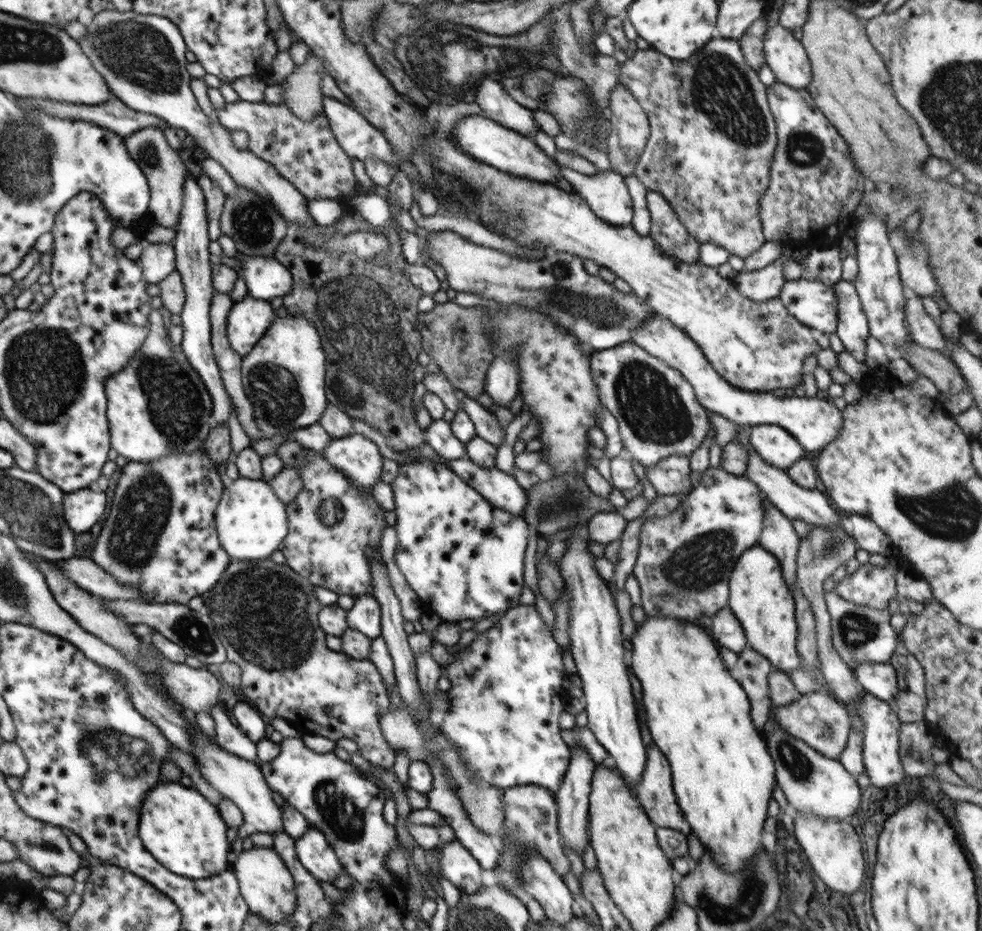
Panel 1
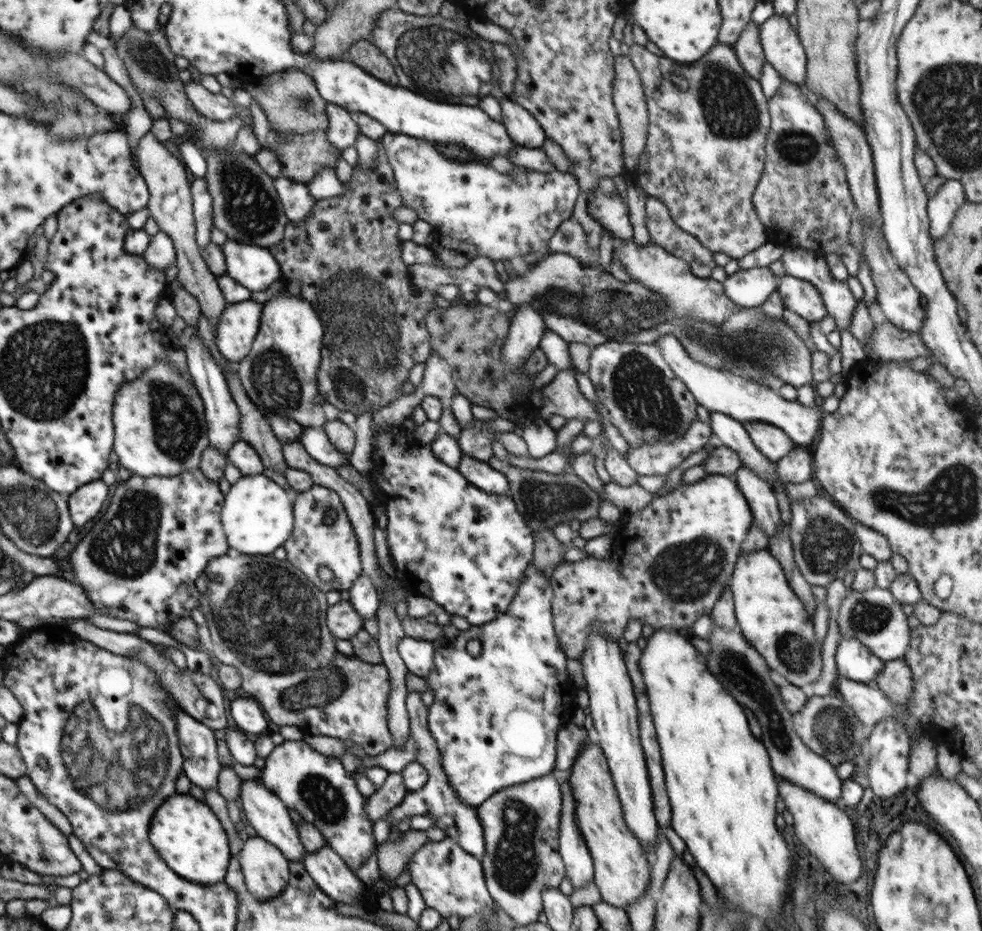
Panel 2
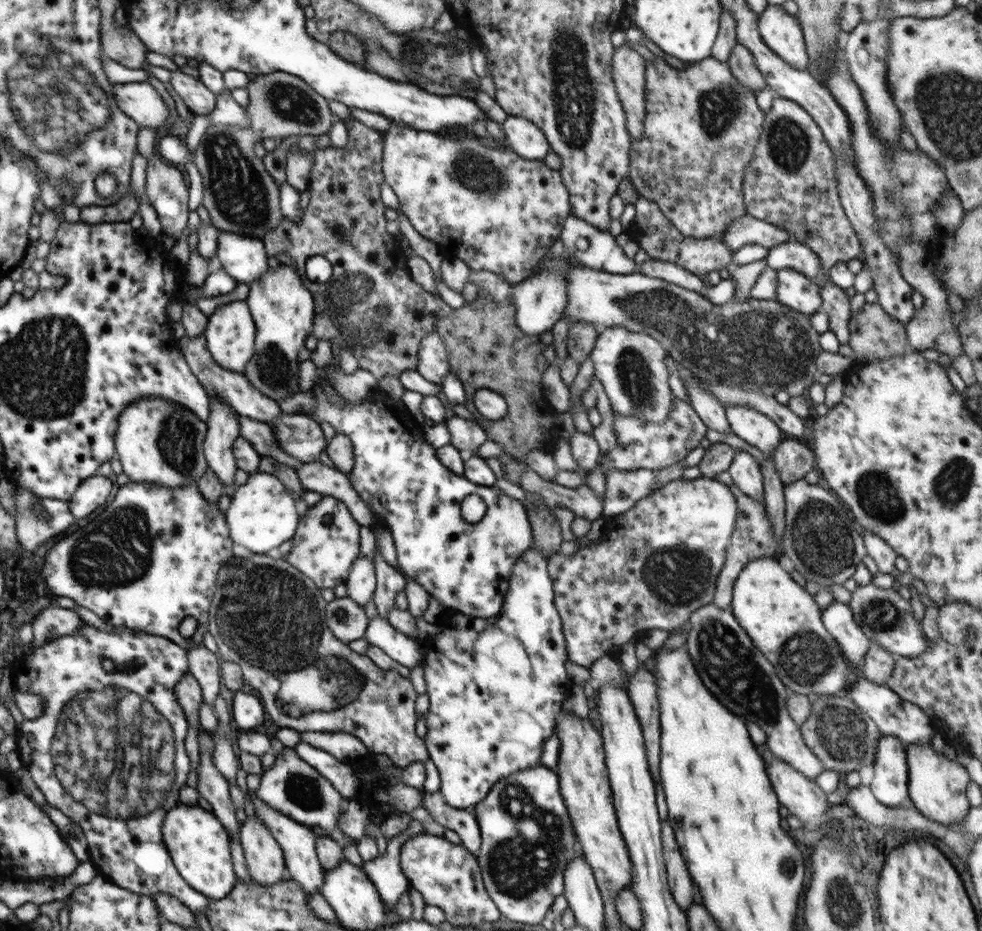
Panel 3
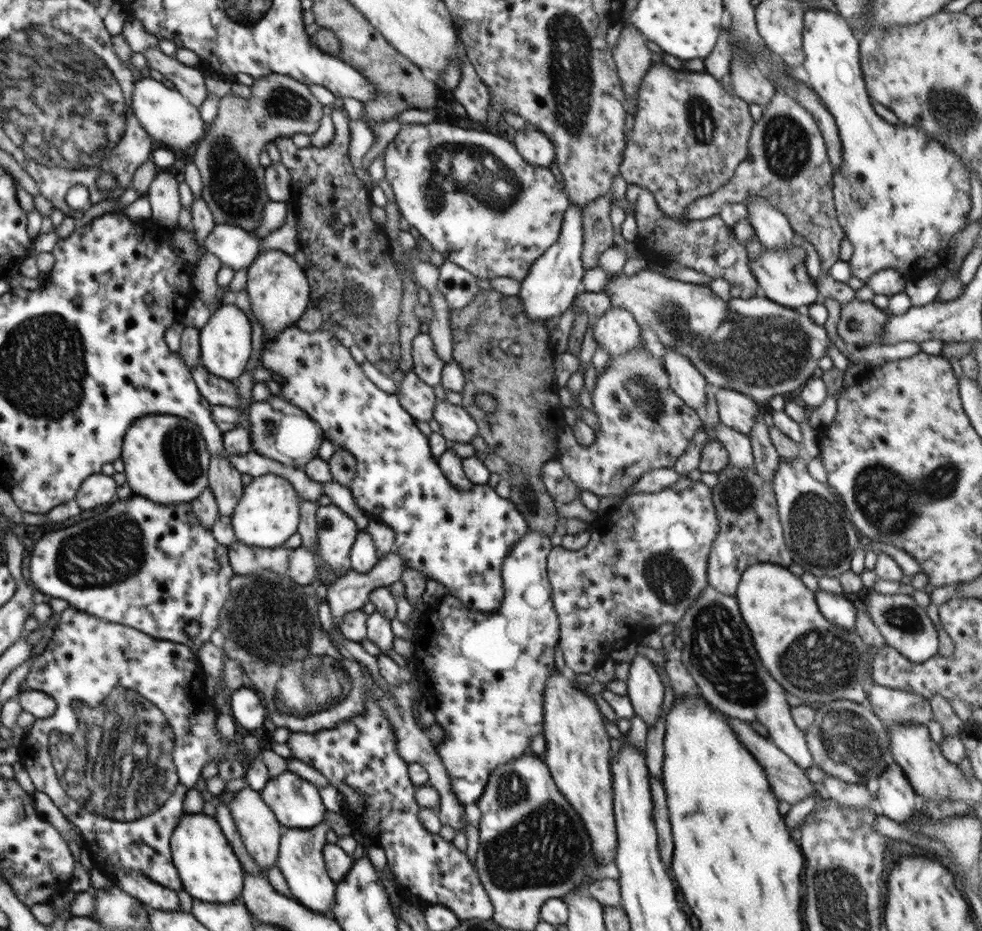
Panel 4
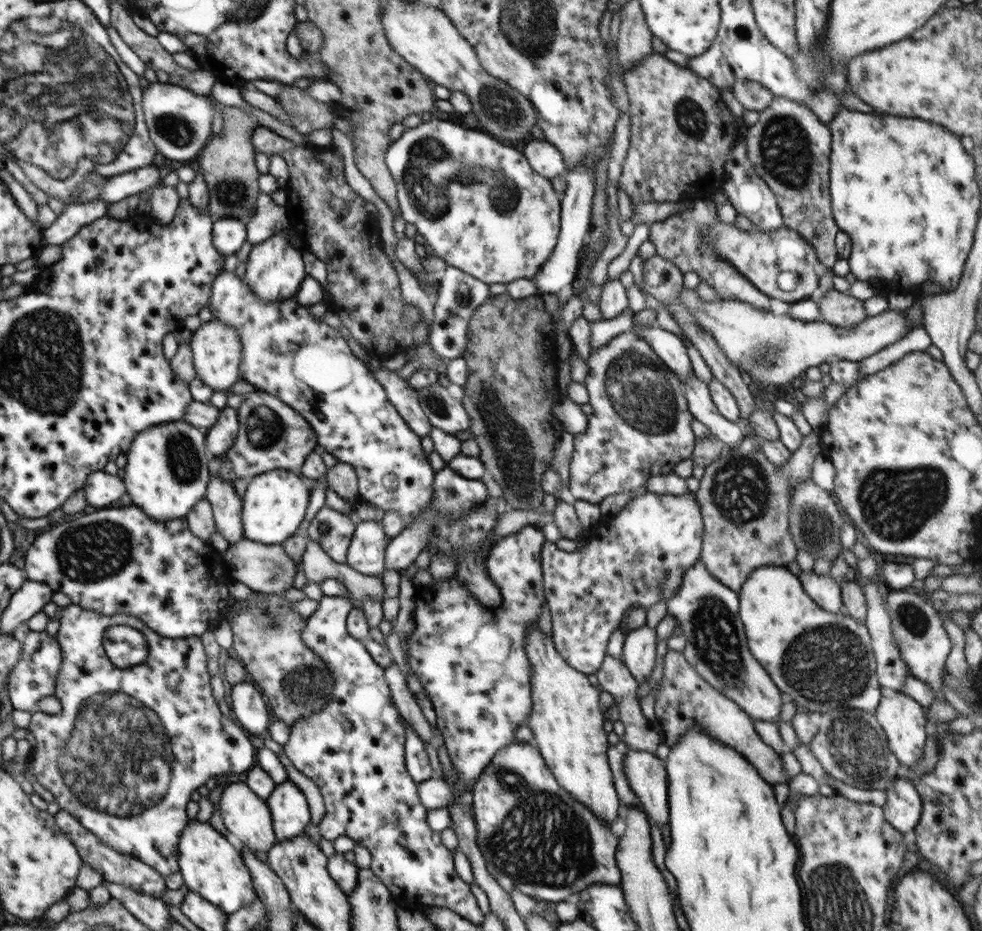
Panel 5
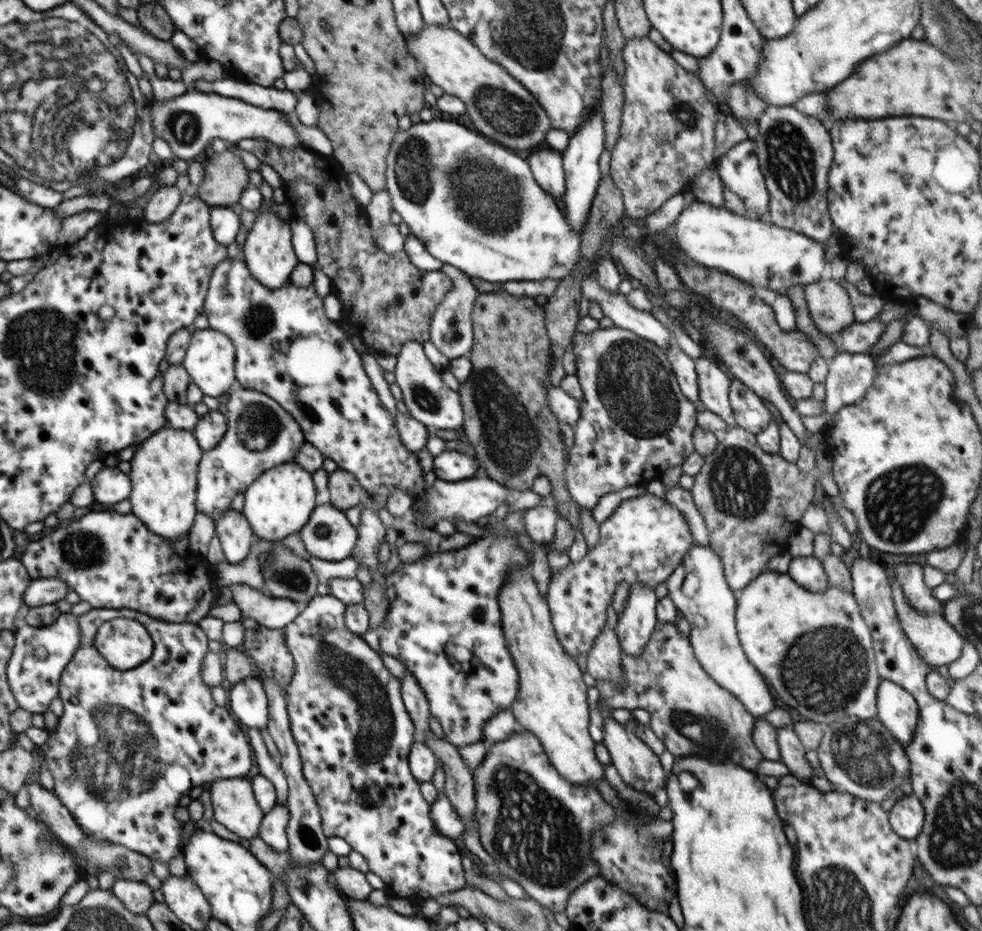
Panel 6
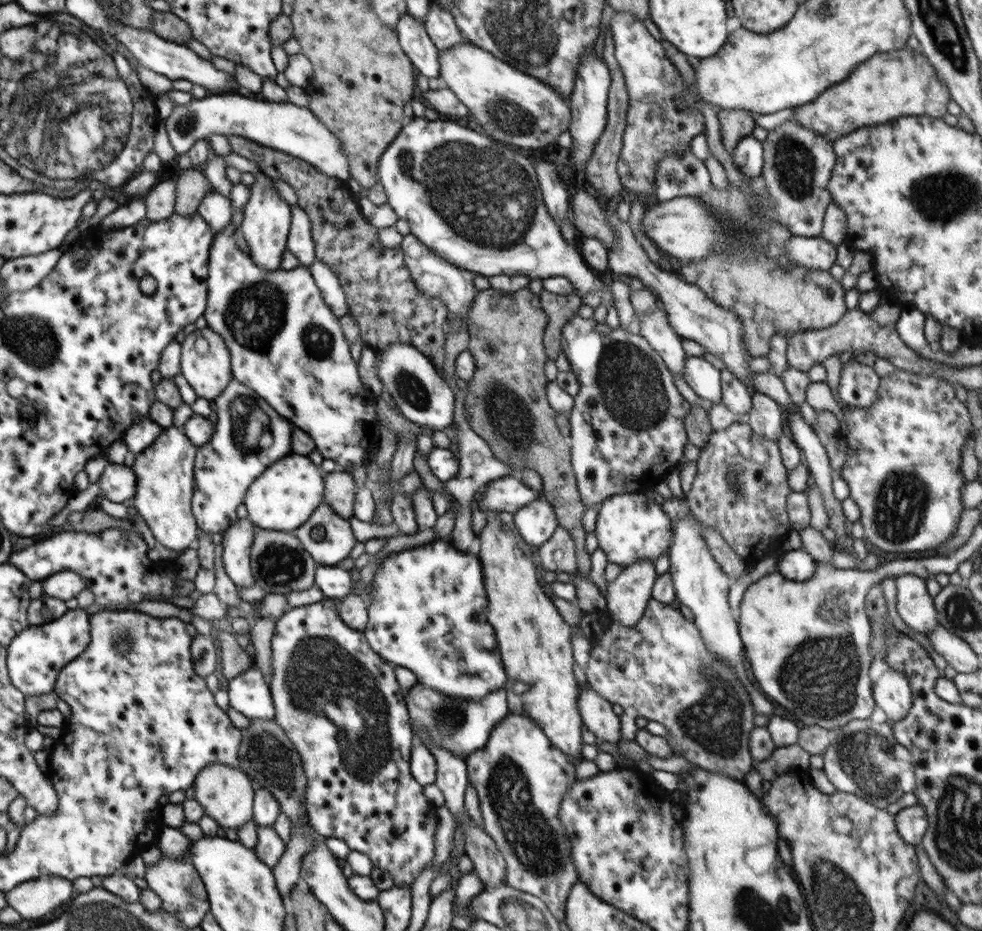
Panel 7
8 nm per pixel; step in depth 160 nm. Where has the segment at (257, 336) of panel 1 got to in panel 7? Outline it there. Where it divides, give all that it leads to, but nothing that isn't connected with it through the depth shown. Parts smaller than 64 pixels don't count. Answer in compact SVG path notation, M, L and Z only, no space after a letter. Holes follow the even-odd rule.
M211 328L196 329L188 336L181 336L181 369L182 376L190 383L192 388L195 388L196 394L199 397L207 398L214 401L217 396L228 386L228 383L233 379L231 373L231 354L228 350L224 338L216 332L212 332ZM198 338L204 338L208 344L208 350L198 350L196 342Z

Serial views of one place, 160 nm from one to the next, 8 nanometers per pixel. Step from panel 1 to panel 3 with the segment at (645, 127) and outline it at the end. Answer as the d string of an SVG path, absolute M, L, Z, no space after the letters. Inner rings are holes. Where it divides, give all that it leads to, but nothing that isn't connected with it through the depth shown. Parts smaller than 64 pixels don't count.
M624 43L614 50L612 63L616 93L626 114L631 141L638 141L644 133L646 61L631 45Z

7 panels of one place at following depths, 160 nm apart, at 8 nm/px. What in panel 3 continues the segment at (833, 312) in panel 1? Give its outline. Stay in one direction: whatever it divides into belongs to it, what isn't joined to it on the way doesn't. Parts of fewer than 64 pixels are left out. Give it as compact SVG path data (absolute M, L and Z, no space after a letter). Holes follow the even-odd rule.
M782 268L777 271L777 300L788 308L813 315L823 303L820 287L804 273Z

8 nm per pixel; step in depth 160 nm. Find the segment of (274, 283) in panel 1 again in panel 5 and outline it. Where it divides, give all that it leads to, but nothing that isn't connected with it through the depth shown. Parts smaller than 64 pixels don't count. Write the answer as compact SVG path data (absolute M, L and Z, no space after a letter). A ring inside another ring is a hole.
M220 218L213 221L213 245L224 256L235 255L242 248L242 244L250 238L250 234L251 224L235 218Z

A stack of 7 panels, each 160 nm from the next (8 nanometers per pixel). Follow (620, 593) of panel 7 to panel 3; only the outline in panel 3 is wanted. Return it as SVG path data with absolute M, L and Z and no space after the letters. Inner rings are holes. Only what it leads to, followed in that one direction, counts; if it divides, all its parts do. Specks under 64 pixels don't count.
M642 669L639 675L630 678L627 693L641 724L652 778L655 784L661 784L659 769L661 726L657 685L658 681L653 674Z

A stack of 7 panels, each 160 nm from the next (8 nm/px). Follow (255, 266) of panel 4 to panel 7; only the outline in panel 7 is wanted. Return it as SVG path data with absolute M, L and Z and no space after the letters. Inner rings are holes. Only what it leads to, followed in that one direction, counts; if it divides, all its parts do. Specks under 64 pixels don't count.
M260 173L256 183L250 186L250 201L242 208L244 218L238 230L250 248L251 259L264 270L281 268L282 255L287 249L287 238L291 225L291 206L279 195L273 179Z

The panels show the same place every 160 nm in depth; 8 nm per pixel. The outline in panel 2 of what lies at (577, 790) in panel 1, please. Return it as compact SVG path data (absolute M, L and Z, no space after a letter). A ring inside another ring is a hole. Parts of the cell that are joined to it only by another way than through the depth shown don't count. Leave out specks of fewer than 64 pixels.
M567 781L562 782L562 808L558 852L565 864L565 878L577 889L593 880L593 860L580 827L574 822L575 798L573 788Z

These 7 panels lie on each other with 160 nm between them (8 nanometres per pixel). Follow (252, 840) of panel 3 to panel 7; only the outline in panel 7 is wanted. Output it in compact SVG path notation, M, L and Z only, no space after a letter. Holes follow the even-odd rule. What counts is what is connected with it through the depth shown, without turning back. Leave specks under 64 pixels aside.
M213 762L203 768L193 784L196 799L205 810L205 814L226 828L241 828L253 822L253 798L255 787L242 769L232 768L221 762Z

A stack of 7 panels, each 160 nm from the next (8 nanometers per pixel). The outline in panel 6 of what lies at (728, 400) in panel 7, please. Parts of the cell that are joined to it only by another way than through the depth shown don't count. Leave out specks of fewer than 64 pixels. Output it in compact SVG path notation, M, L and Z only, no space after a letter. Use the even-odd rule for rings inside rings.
M732 378L729 399L737 426L752 434L760 434L773 420L762 399L741 380Z

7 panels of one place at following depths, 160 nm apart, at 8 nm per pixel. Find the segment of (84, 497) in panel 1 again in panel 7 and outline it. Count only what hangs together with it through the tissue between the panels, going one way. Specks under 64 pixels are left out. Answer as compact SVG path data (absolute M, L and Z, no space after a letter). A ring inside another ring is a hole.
M108 463L97 481L103 498L110 502L130 503L136 494L135 472L126 464Z

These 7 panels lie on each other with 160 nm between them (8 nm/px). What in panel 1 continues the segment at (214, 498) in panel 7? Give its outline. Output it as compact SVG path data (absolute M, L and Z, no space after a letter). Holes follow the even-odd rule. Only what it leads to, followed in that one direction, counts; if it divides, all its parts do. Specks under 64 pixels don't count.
M349 434L333 441L321 452L328 463L358 484L373 488L383 476L383 456L370 438Z

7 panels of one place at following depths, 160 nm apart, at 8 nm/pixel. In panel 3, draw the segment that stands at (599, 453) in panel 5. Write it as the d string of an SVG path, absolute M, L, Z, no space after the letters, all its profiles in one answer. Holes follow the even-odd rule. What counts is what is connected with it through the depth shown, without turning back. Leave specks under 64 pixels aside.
M678 398L673 404L673 409L669 412L666 422L662 424L640 420L638 416L622 416L615 410L613 410L613 419L615 420L616 442L607 454L601 454L596 468L591 473L577 465L574 457L571 456L570 448L567 448L567 444L564 442L564 438L555 446L556 450L553 452L553 459L557 467L560 470L577 472L583 477L593 475L602 482L610 473L611 468L615 468L618 472L638 472L640 469L659 471L666 466L672 466L675 462L684 461L690 451L700 446L707 430L707 426L696 414L692 405Z

